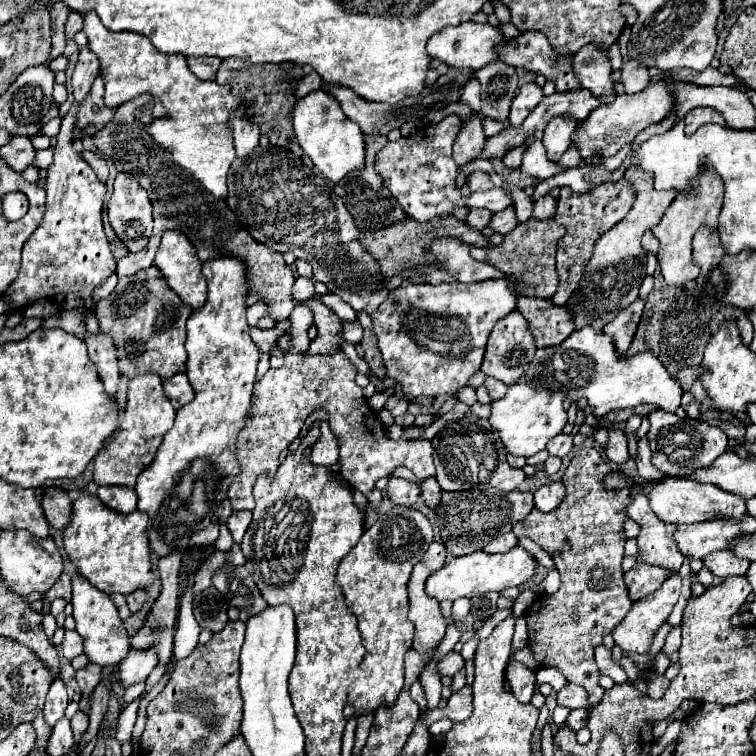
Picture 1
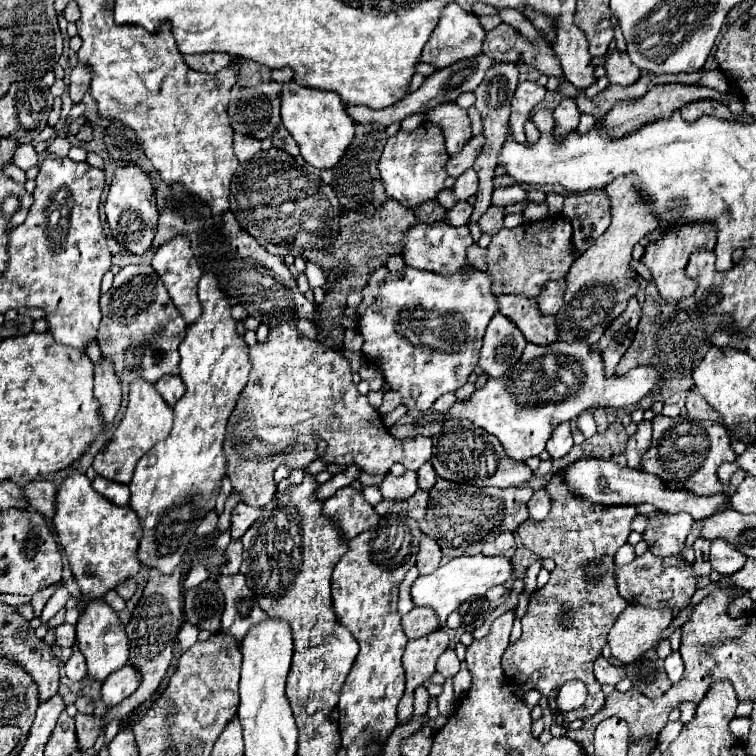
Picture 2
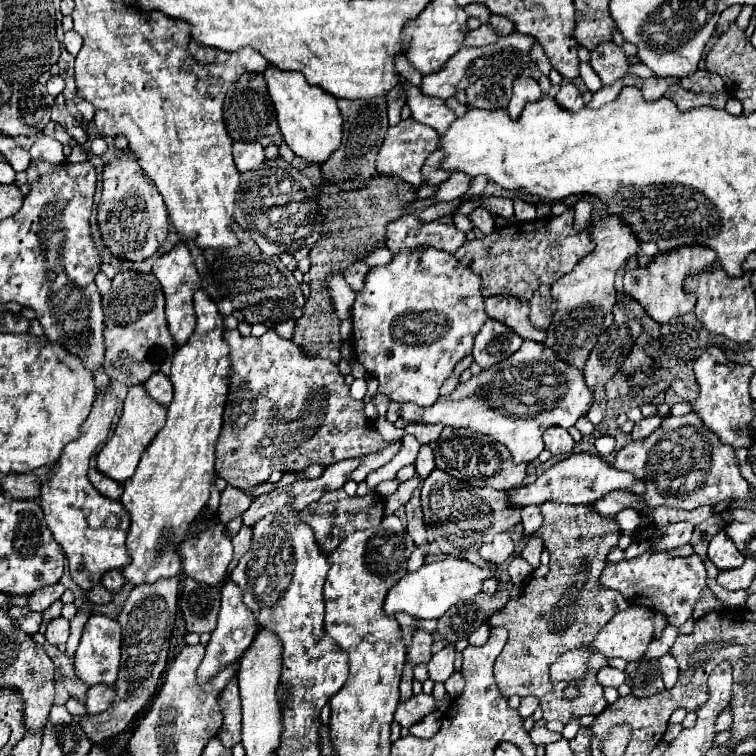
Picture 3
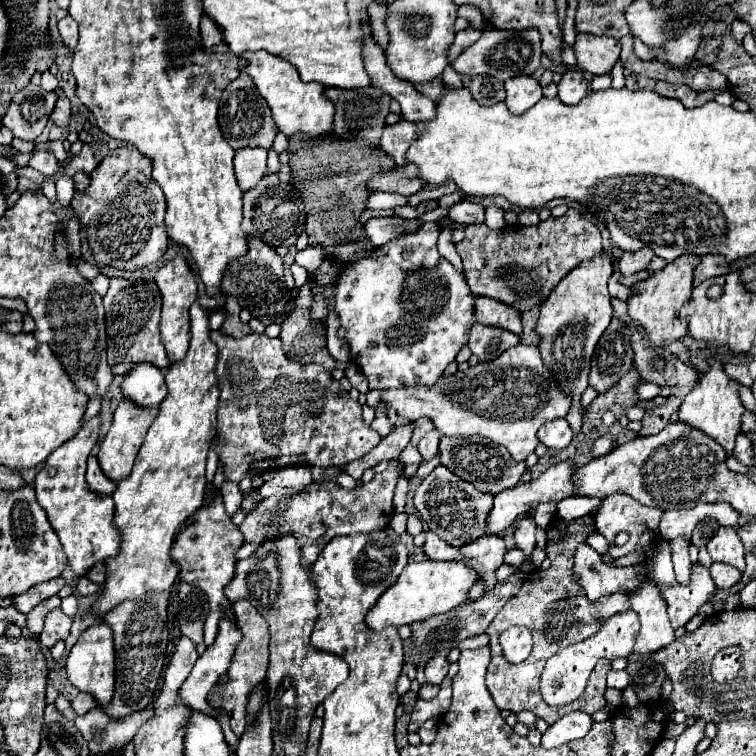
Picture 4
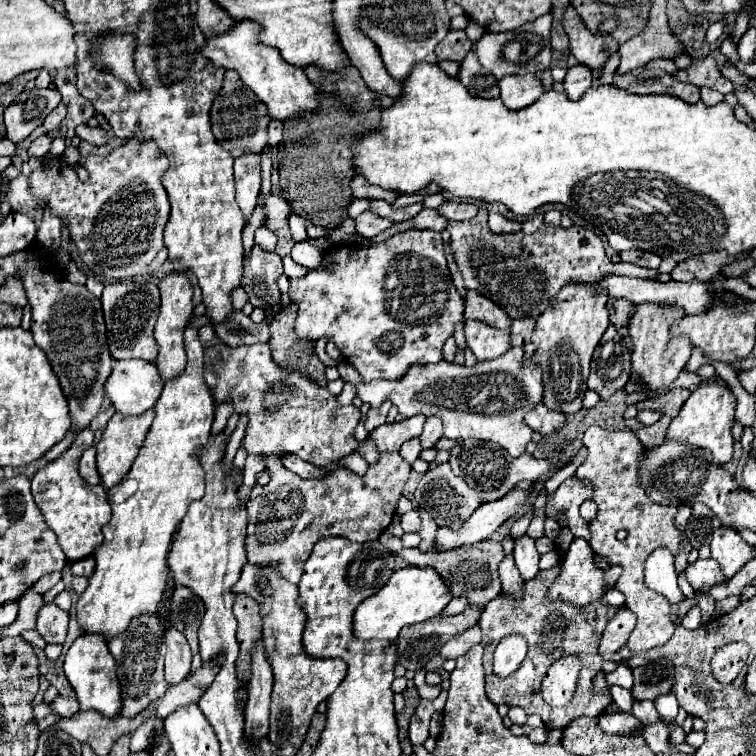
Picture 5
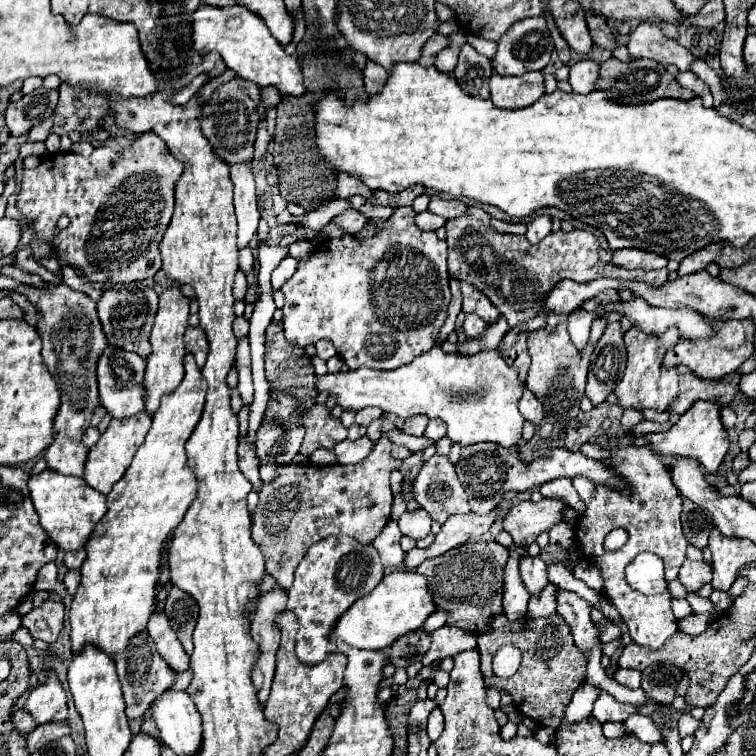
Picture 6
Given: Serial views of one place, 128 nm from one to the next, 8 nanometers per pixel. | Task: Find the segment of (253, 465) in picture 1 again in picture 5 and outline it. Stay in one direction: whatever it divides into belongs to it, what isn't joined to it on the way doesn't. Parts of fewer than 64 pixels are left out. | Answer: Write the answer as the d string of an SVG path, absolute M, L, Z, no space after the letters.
M212 326L200 328L200 342L206 348L206 356L210 360L208 366L214 372L206 374L206 382L212 388L212 394L216 390L216 404L232 398L234 412L248 418L244 434L244 450L248 454L262 458L270 454L296 454L310 464L330 466L360 448L360 442L354 438L360 410L356 406L340 406L336 396L318 386L312 378L308 380L306 376L280 368L272 358L272 348L268 342L230 348L216 338Z

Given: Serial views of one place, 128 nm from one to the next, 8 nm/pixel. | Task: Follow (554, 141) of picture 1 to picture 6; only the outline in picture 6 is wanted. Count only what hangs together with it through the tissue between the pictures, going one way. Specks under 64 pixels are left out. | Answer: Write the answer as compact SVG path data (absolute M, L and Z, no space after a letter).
M580 60L580 62L572 64L570 66L570 78L568 78L572 92L590 94L594 90L598 70L600 70L600 64L594 60Z

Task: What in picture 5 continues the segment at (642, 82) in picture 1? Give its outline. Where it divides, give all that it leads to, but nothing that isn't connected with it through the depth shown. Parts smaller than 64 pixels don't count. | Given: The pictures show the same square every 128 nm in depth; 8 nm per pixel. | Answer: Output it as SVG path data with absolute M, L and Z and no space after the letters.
M568 6L564 14L564 30L570 38L572 56L590 70L600 70L620 48L620 44L610 34L592 34L588 28L584 28L584 22L572 6Z

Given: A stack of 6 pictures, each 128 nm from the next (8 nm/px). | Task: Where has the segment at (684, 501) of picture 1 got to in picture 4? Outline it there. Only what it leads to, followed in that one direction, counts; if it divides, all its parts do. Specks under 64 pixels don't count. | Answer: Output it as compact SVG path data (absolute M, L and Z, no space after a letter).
M570 460L558 462L558 464L550 466L544 474L540 474L536 480L530 480L526 484L518 484L516 488L510 488L510 490L504 490L504 492L496 494L494 496L494 508L492 508L490 516L488 516L488 534L502 532L504 528L512 526L518 516L524 516L524 514L532 512L538 504L560 502L560 500L564 500L568 496L576 496L574 474L576 474L576 466Z

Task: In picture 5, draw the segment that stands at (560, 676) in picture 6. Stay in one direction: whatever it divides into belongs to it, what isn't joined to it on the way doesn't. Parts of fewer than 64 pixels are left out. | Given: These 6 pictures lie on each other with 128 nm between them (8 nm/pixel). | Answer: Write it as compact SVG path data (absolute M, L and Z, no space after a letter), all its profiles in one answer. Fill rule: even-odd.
M560 562L550 570L540 570L532 580L528 580L524 584L524 594L520 598L500 594L488 602L484 616L480 618L480 628L484 634L482 646L484 646L484 670L486 670L486 694L488 694L488 698L496 706L500 706L500 704L520 706L526 710L526 714L540 714L540 718L544 720L544 724L548 728L568 726L570 720L580 718L580 716L596 718L612 702L610 688L604 688L604 694L598 694L598 692L594 692L592 682L594 682L594 676L598 672L602 672L602 662L604 662L598 654L600 636L602 636L608 620L620 610L620 608L614 608L606 602L590 602L586 606L574 606L574 604L562 602L562 600L548 600L548 588L554 584L558 574L560 574ZM510 632L526 636L528 656L524 658L524 664L516 672L512 672L506 678L500 678L492 672L492 656L494 656L496 644L502 640L502 636L506 636ZM566 654L578 654L582 660L578 690L566 708L552 708L540 696L540 682L542 682L548 666L556 658L566 656Z

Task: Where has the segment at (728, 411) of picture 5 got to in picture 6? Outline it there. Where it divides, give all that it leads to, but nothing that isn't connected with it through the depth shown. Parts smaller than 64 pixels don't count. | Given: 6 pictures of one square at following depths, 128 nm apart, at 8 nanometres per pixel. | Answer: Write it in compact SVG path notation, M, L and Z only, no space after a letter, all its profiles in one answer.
M712 400L694 402L688 408L688 412L684 412L670 430L646 436L650 440L650 448L662 456L694 456L694 458L698 458L698 462L702 464L702 468L706 472L714 474L718 470L718 466L722 464L722 460L728 452L728 446L730 446L728 432L720 420L720 408L722 406Z

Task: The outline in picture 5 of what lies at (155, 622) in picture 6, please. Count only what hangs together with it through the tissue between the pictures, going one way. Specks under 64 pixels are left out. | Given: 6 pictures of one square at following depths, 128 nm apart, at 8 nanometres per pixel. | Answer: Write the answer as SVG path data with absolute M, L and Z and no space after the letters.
M168 630L164 634L164 638L166 638L166 648L168 648L168 654L166 654L166 684L176 686L190 674L192 652L190 652L190 644L184 638L182 632Z

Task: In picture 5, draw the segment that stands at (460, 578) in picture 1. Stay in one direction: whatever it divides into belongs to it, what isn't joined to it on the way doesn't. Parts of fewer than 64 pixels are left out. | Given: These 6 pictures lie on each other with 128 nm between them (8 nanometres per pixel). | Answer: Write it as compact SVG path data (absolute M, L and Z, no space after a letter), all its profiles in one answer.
M406 566L396 570L388 584L360 608L356 608L354 614L354 632L362 640L372 640L372 638L386 638L386 640L396 640L400 630L404 626L412 626L424 620L430 620L432 616L438 616L448 602L452 600L450 588L444 584L442 576L434 568L416 568L416 566Z

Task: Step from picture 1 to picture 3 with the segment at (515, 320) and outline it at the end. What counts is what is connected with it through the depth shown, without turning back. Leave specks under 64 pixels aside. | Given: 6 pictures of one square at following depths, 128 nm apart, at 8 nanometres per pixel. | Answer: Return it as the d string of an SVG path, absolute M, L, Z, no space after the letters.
M486 320L474 342L474 362L486 370L510 358L520 348L522 338L498 320Z

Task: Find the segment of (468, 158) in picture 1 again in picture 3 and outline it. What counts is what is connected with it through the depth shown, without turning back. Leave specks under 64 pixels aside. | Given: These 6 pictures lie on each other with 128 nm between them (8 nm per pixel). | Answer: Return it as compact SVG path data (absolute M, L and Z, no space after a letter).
M402 80L402 84L406 84L408 106L412 110L412 118L420 124L432 126L440 136L444 136L450 124L456 120L456 114L446 106L444 100L424 96L422 92L418 92L420 90L418 86L412 86L406 80Z

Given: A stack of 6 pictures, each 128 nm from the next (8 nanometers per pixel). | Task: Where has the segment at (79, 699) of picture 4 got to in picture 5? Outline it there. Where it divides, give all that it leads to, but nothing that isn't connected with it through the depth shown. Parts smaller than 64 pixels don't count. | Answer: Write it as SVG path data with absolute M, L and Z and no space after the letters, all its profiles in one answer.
M56 696L56 700L52 702L54 710L60 716L74 716L76 712L80 712L80 704L76 698L66 698L66 696Z

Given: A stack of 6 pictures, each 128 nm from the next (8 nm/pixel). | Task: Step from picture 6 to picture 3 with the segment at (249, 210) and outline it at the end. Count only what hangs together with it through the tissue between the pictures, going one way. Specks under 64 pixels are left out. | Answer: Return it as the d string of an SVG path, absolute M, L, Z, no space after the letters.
M234 142L234 162L240 172L252 170L264 160L264 148L256 142Z

